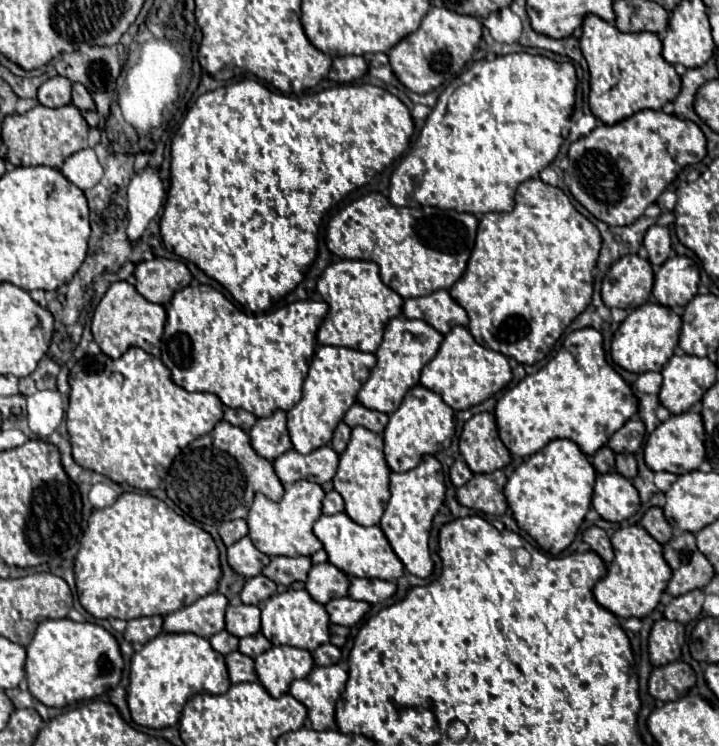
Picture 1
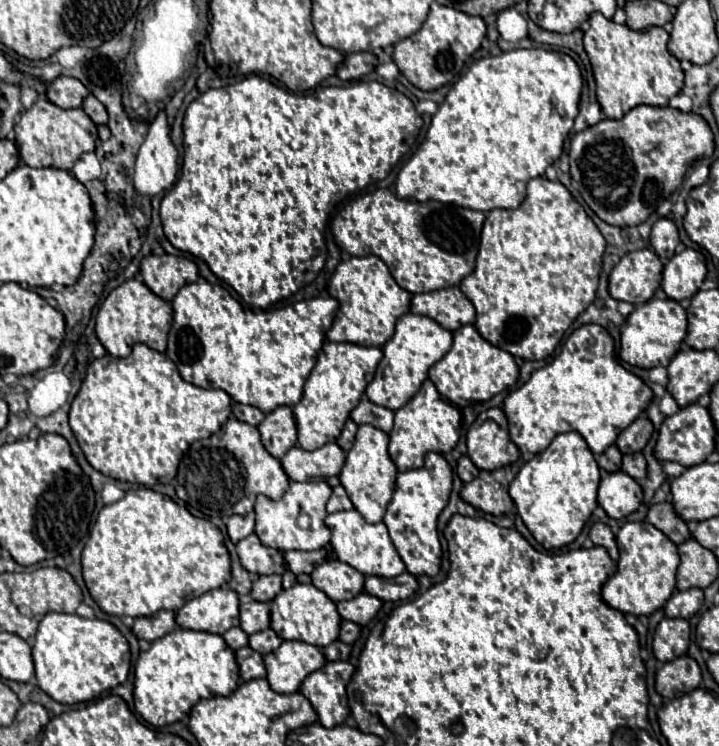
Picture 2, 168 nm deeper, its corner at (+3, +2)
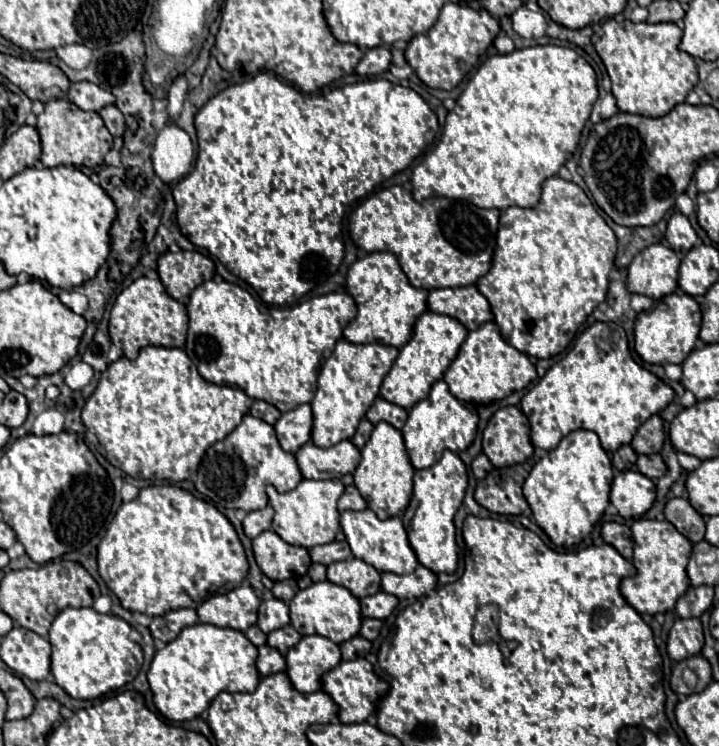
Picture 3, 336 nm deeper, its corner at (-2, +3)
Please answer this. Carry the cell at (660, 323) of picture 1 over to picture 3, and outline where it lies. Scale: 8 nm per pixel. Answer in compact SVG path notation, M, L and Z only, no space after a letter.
M671 293L655 301L653 309L639 313L635 321L635 351L647 363L681 363L693 349L701 327L701 307L687 293Z

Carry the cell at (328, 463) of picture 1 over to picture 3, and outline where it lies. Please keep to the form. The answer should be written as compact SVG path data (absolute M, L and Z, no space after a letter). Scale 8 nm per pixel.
M341 441L329 449L321 449L313 443L303 445L295 459L305 479L323 479L323 473L353 473L361 461L361 451L351 441Z

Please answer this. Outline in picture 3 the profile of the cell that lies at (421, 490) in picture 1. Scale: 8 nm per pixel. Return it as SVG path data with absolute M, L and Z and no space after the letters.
M445 451L443 457L427 469L415 473L415 493L403 515L409 541L421 565L433 573L455 573L459 563L459 547L455 541L455 513L463 503L467 489L467 467L457 453Z

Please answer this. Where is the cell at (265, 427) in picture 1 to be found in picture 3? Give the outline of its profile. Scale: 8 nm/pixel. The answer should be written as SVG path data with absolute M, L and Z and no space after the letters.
M299 405L293 411L283 413L281 419L275 423L277 439L281 447L289 453L295 453L301 445L305 445L311 439L311 429L313 429L311 405Z

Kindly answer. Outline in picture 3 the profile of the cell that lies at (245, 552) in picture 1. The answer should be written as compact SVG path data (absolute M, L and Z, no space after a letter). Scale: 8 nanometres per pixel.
M265 531L253 539L253 553L259 569L271 581L303 577L311 565L309 549L285 543L275 531Z

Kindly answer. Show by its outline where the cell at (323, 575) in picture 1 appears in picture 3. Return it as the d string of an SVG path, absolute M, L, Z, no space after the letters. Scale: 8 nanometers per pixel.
M357 557L329 565L327 579L347 587L355 597L367 597L381 591L381 573Z

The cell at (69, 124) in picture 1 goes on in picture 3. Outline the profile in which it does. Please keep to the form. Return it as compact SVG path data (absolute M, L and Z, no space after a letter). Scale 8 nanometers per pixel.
M57 99L45 103L45 111L37 117L37 131L41 135L41 163L45 167L75 165L75 167L99 167L105 155L113 147L113 135L107 131L99 113L83 111L69 99Z

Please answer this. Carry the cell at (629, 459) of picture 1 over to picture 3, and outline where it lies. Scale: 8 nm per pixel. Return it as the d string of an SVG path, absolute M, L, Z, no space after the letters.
M639 455L637 459L637 469L641 473L645 473L647 477L653 477L653 479L659 479L661 475L665 475L667 471L667 465L665 461L661 459L661 455Z

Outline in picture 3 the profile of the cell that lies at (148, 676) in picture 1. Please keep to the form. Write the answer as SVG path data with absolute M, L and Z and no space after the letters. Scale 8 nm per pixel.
M205 623L185 627L171 643L155 653L147 673L157 709L171 721L191 721L199 717L221 691L251 693L261 679L255 665L257 655L257 647L241 631Z

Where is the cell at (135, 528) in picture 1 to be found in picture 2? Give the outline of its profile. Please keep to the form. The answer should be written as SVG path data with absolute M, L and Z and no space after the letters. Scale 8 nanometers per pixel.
M132 488L124 498L100 510L82 550L82 578L102 612L140 618L158 610L178 610L184 602L224 586L230 580L230 554L224 546L222 532L214 524L192 516L184 506L178 506L160 492Z

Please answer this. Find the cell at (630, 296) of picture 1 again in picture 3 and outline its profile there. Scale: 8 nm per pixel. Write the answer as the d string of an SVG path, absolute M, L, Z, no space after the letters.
M661 243L649 245L635 255L629 265L627 287L631 293L647 295L651 299L661 299L677 289L679 277L679 257L671 247Z

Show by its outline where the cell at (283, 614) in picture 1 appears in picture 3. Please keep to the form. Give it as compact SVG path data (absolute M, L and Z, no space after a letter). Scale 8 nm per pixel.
M331 581L313 583L311 587L299 591L289 603L289 609L291 609L291 625L301 635L323 635L333 643L345 643L357 637L363 621L359 599L349 589L335 585Z

